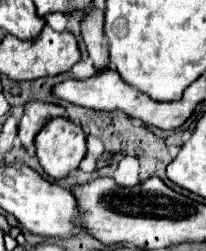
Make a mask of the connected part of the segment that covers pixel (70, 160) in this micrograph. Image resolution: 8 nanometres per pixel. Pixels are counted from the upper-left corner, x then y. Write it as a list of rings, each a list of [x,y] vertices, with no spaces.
[[[66,117],[50,119],[36,135],[36,155],[46,175],[54,179],[66,177],[78,169],[86,155],[86,133]]]

